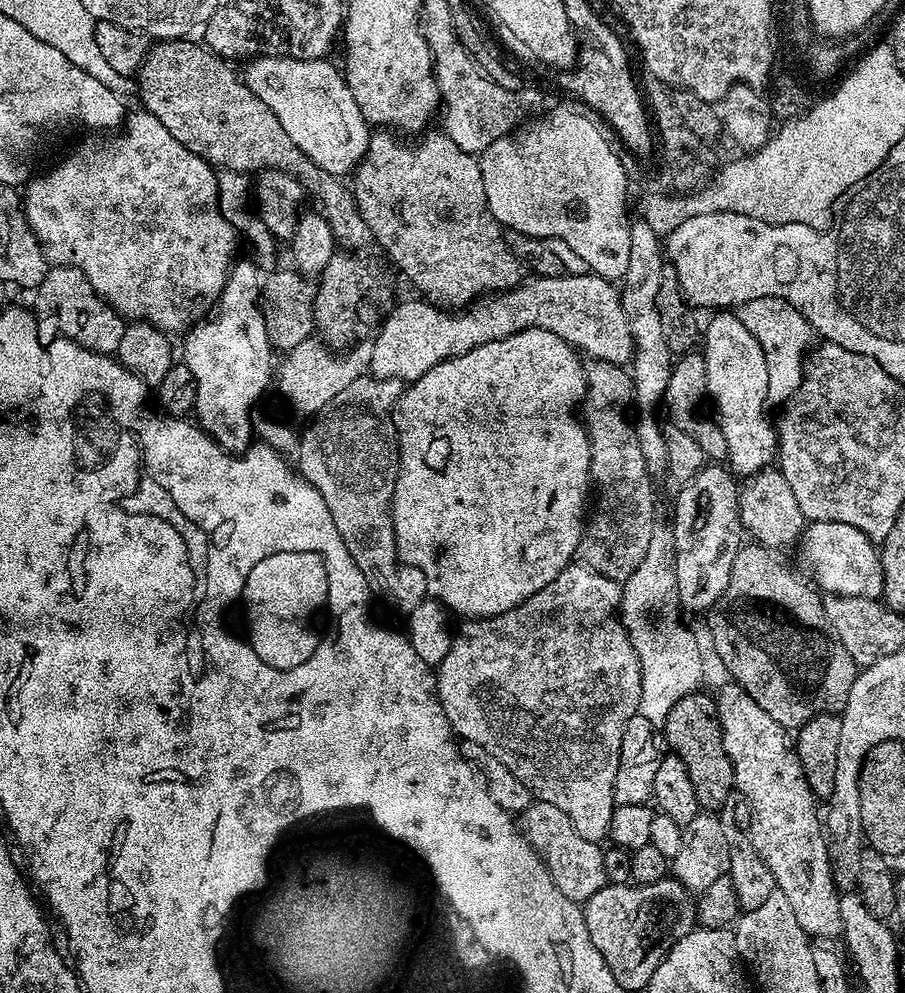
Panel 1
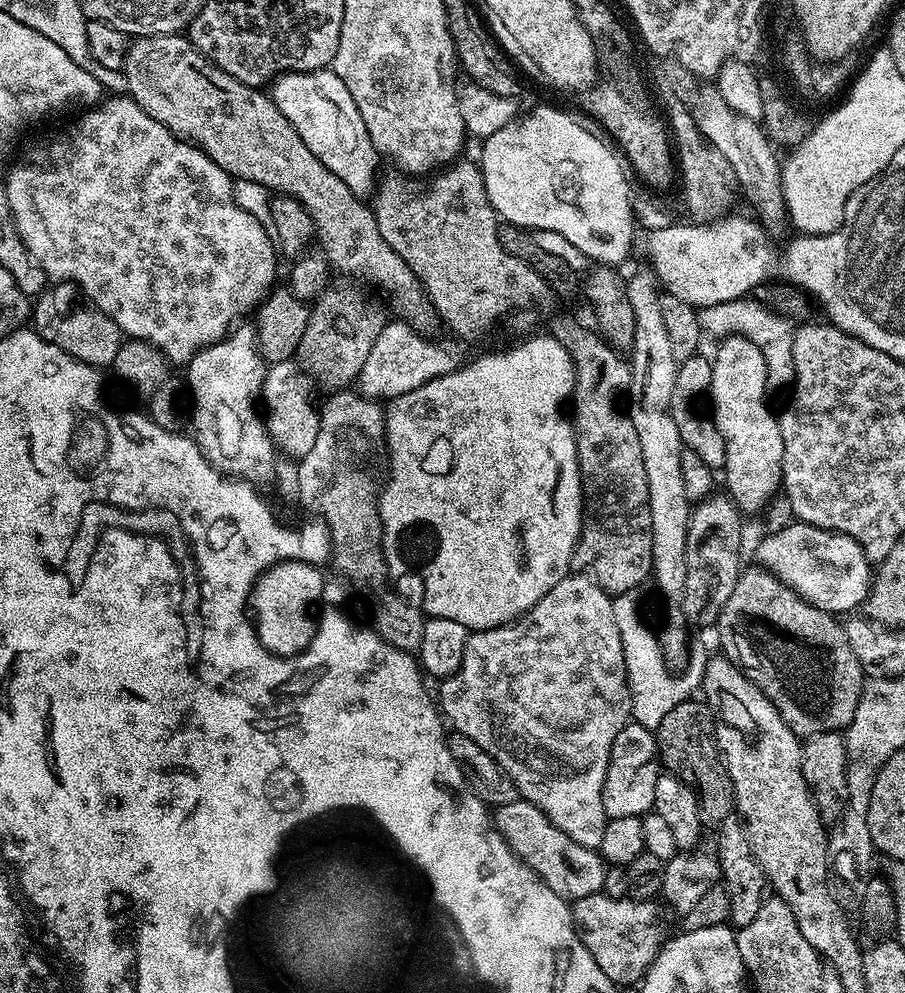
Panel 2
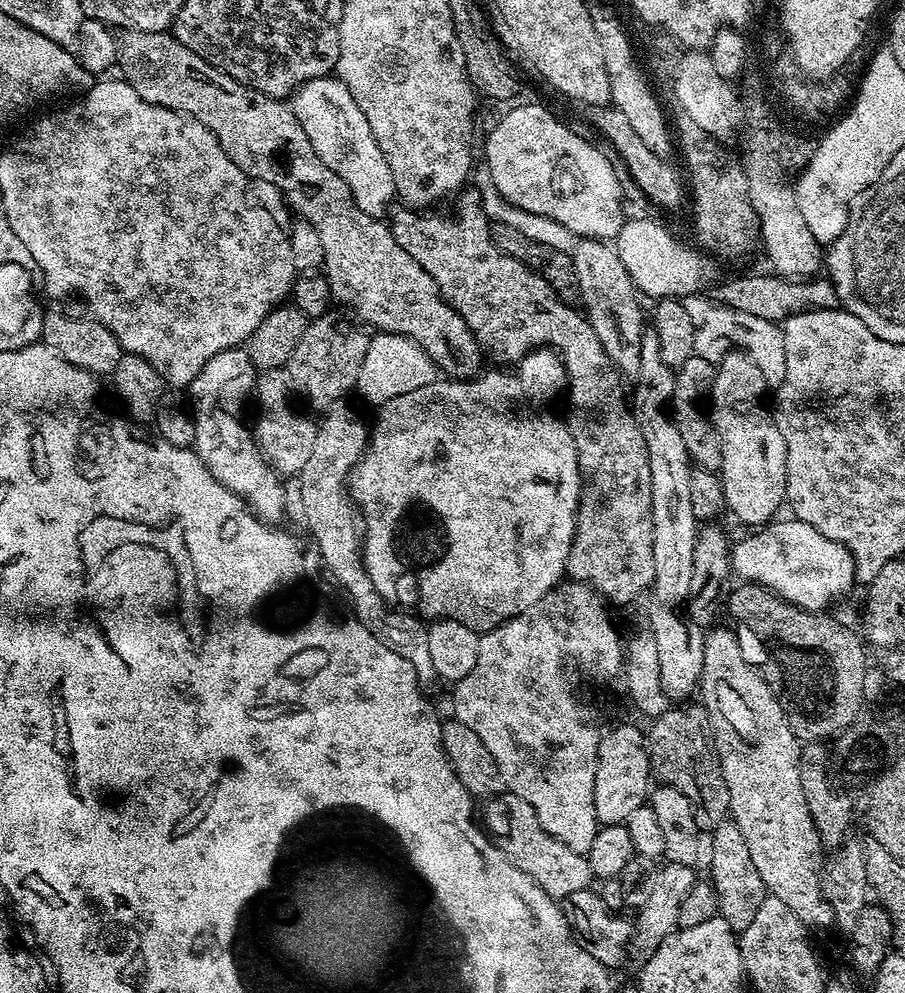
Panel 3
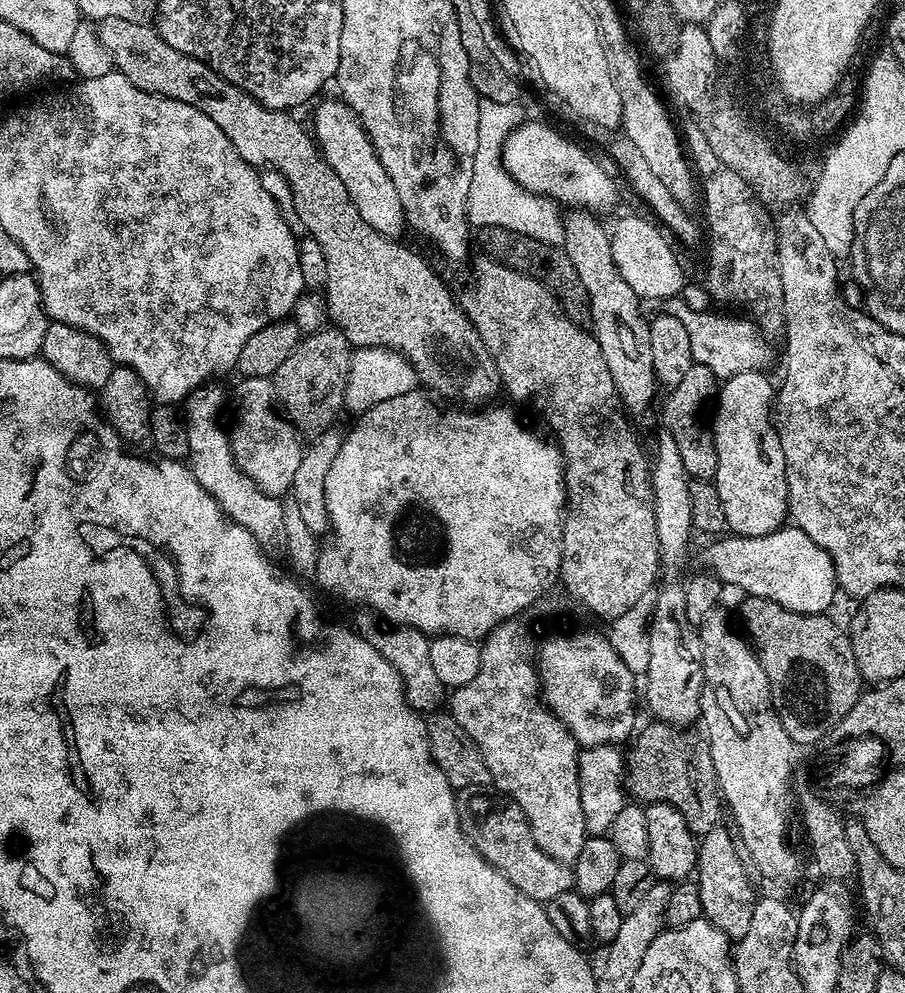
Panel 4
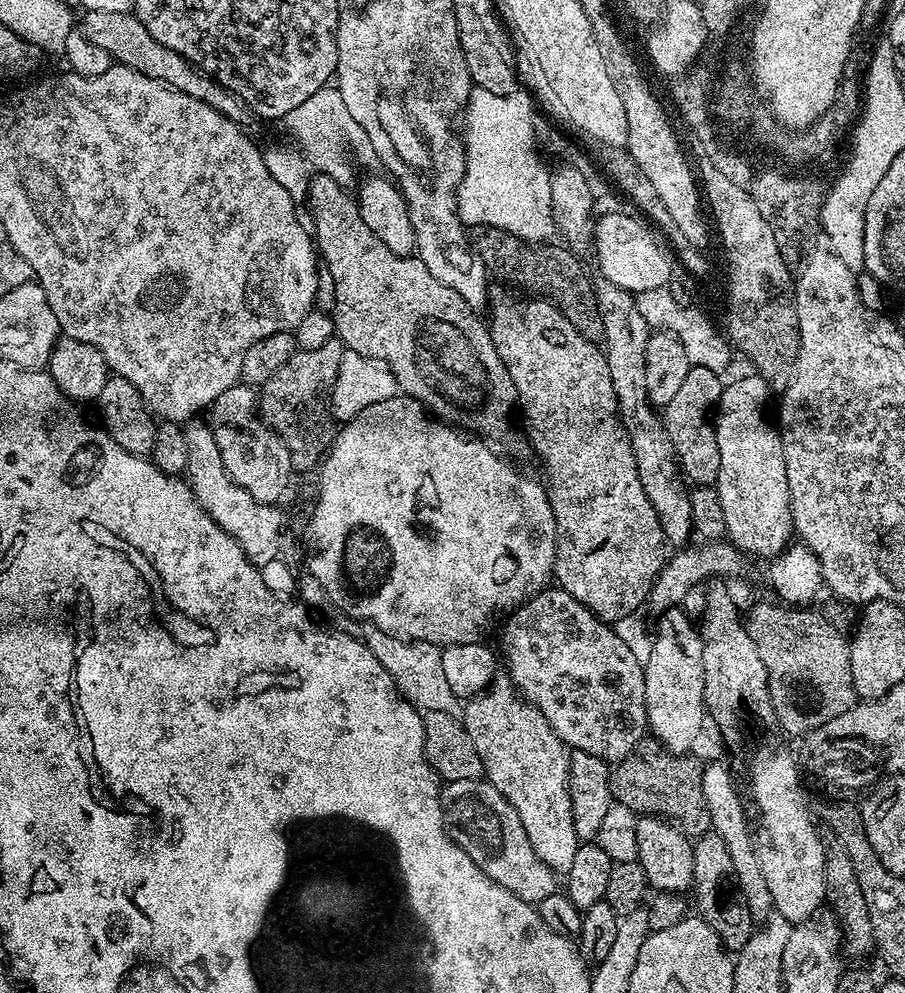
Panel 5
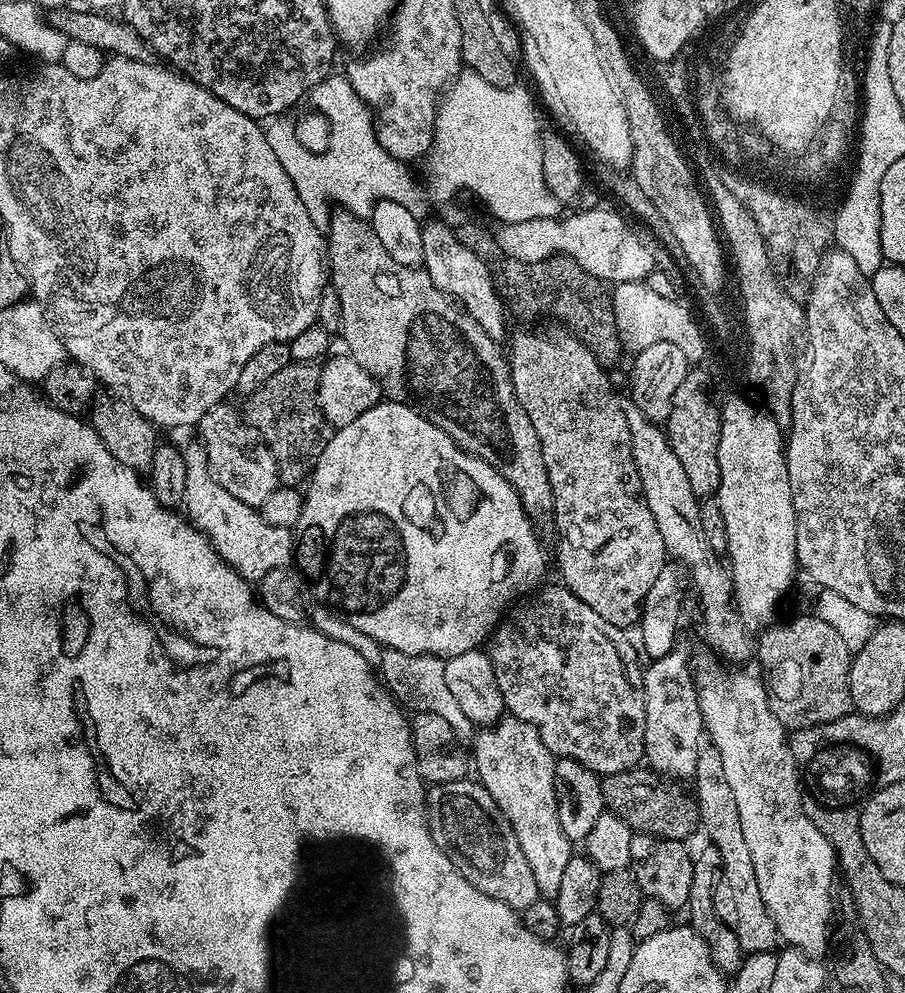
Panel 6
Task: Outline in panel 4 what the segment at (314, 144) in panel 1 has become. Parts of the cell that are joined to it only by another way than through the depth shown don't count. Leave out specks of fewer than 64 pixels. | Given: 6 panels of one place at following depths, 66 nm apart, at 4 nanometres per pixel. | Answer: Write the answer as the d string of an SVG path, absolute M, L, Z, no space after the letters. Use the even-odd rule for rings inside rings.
M321 99L315 105L316 117L313 118L311 127L314 129L314 140L319 147L320 155L332 167L334 174L342 178L342 186L346 186L350 202L354 202L358 214L362 214L362 222L374 226L374 230L378 230L378 234L383 236L403 237L403 232L406 232L406 221L402 202L394 190L394 182L390 182L390 174L386 174L386 166L382 166L359 118L343 99L335 99Z

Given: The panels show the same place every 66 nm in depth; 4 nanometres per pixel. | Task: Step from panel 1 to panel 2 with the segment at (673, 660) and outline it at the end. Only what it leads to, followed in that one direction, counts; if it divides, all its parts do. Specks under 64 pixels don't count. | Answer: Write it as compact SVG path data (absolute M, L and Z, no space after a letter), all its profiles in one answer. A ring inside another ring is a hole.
M639 589L619 593L612 602L614 606L614 622L618 626L618 634L622 638L622 654L624 665L628 675L628 689L630 690L630 702L632 703L631 719L637 724L655 729L674 710L674 706L689 699L692 692L701 687L704 679L704 665L706 656L693 651L687 657L686 667L675 676L673 669L664 659L664 651L660 649L659 635L648 625L648 616L644 613L642 592Z

